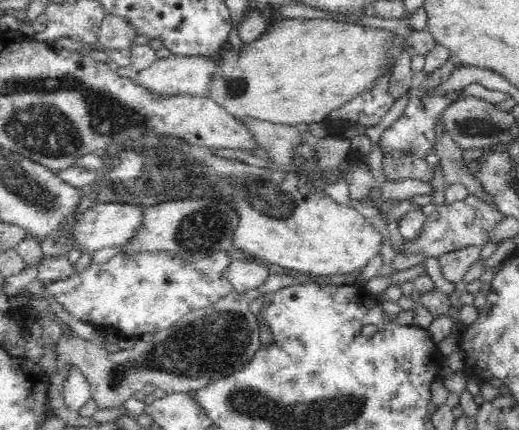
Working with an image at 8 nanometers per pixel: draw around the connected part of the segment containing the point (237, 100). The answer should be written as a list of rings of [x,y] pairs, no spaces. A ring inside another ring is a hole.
[[[279,18],[269,24],[257,42],[249,46],[243,43],[243,48],[238,53],[227,44],[217,58],[220,68],[209,98],[239,120],[251,116],[265,122],[293,127],[303,123],[309,125],[324,122],[329,114],[339,111],[360,95],[373,91],[377,80],[391,77],[397,56],[401,56],[401,52],[409,50],[411,56],[417,56],[417,50],[402,33],[401,29],[391,31],[387,28],[342,22],[335,18]]]

